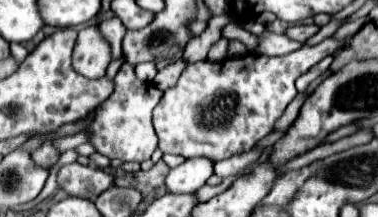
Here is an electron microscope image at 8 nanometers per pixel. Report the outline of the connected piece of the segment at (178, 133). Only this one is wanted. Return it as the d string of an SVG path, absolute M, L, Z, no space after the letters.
M327 38L321 44L299 48L285 56L245 54L221 62L201 60L189 64L177 86L169 88L153 110L159 150L183 158L207 156L213 162L251 150L273 130L275 120L281 118L287 104L297 96L295 80L337 50L339 44Z

